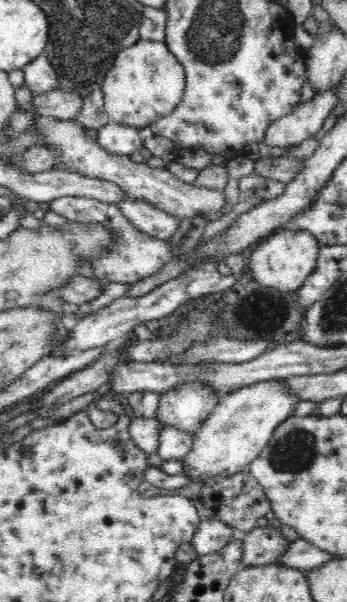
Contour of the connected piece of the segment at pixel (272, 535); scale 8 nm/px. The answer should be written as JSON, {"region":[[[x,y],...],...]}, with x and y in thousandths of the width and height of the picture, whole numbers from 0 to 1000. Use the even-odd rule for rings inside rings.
{"region":[[[795,870],[741,874],[706,885],[697,935],[706,942],[790,935],[824,919],[839,902],[807,885]]]}

